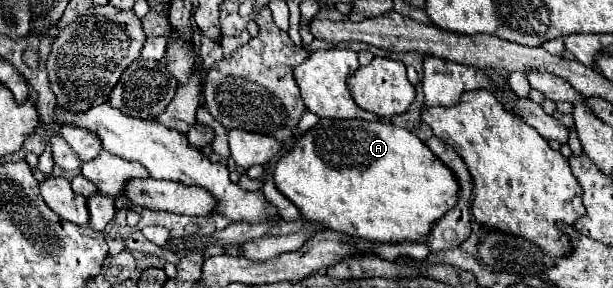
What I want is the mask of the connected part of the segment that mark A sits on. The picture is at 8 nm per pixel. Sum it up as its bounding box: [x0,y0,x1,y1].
[273,120,459,242]

